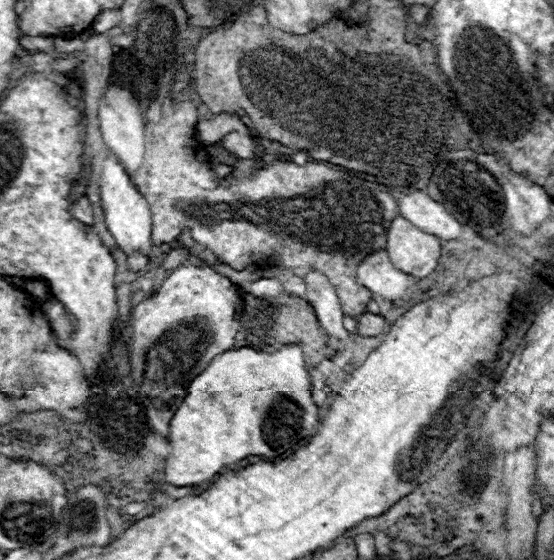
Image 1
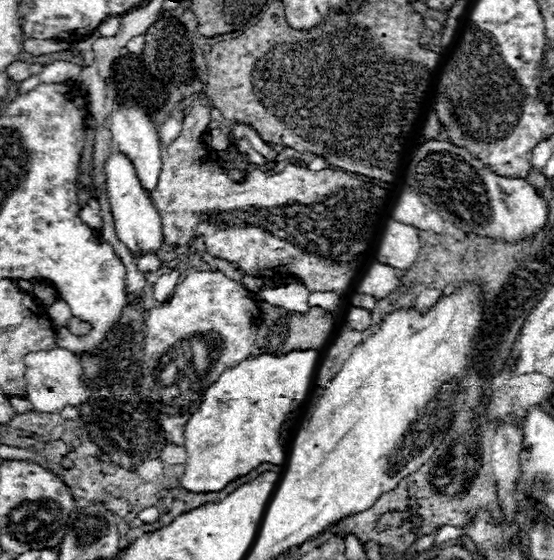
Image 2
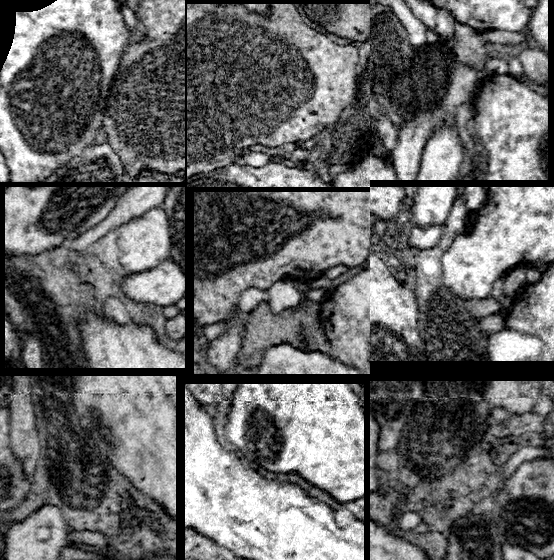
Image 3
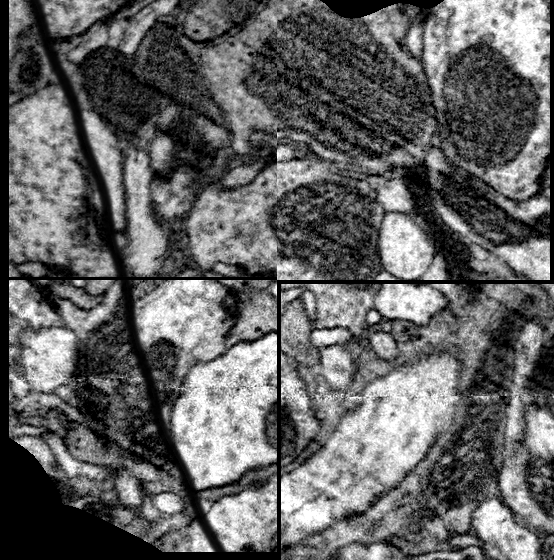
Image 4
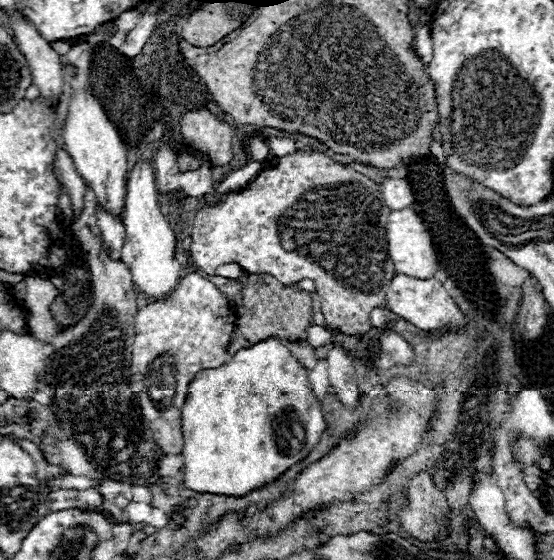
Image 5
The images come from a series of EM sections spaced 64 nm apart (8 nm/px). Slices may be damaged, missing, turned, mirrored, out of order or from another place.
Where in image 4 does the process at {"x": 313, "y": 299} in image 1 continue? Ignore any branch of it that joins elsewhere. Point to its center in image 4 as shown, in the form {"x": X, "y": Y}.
{"x": 337, "y": 364}

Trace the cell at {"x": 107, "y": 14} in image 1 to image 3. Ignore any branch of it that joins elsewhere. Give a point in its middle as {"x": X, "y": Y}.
{"x": 444, "y": 25}

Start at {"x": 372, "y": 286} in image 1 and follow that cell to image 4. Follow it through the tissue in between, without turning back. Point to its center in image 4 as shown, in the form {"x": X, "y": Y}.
{"x": 397, "y": 300}

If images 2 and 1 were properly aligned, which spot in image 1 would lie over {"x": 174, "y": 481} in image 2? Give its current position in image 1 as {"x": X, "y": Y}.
{"x": 163, "y": 476}

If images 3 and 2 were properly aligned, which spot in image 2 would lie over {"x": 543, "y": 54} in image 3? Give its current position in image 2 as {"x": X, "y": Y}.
{"x": 8, "y": 63}

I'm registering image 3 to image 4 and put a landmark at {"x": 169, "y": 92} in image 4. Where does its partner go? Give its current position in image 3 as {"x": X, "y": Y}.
{"x": 377, "y": 85}

